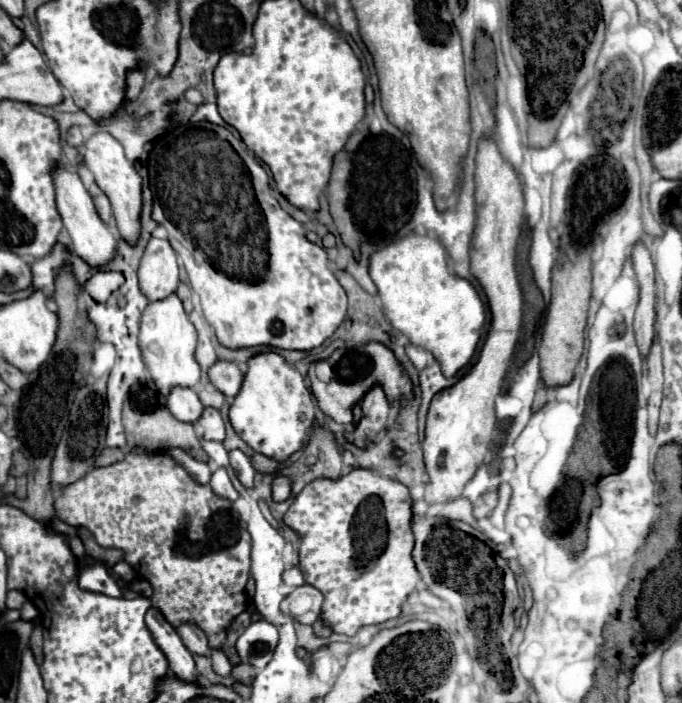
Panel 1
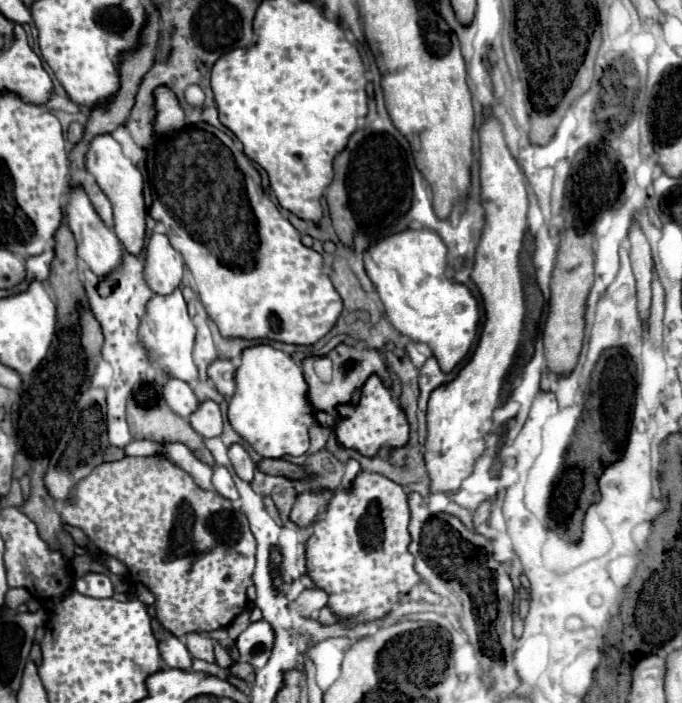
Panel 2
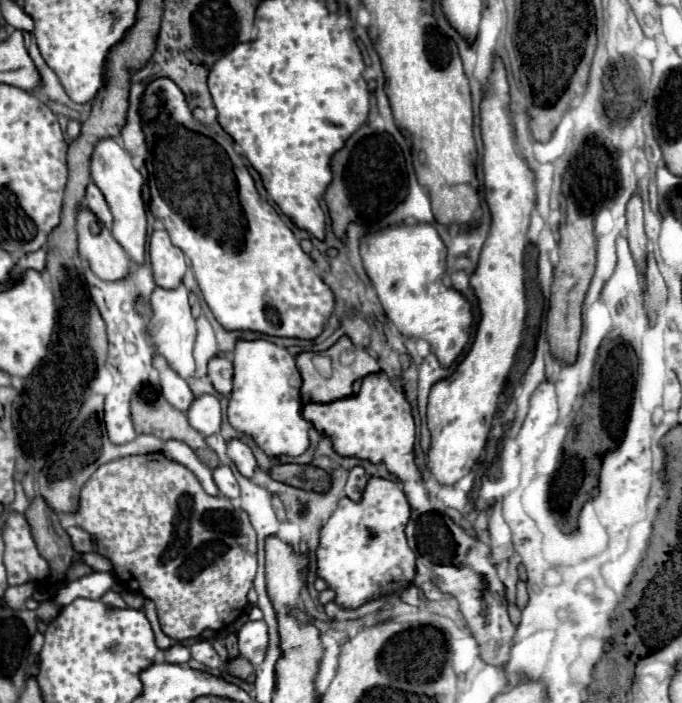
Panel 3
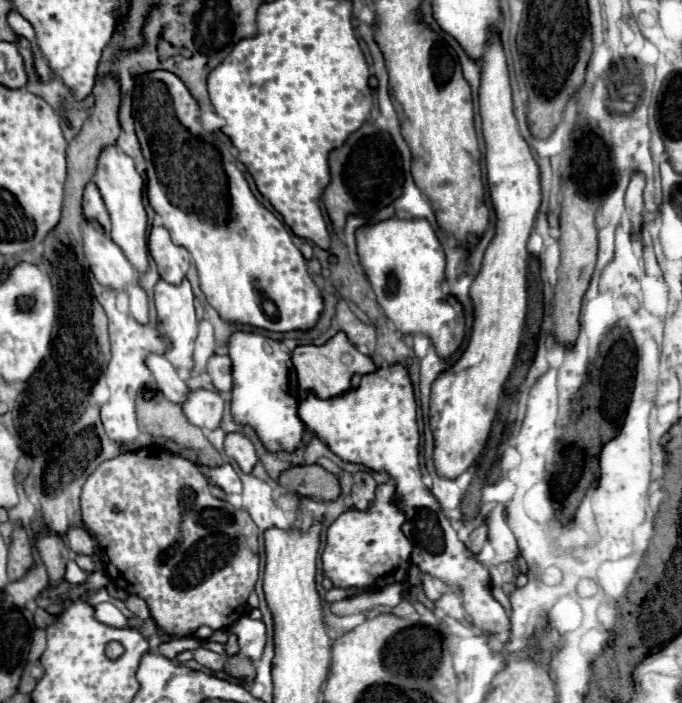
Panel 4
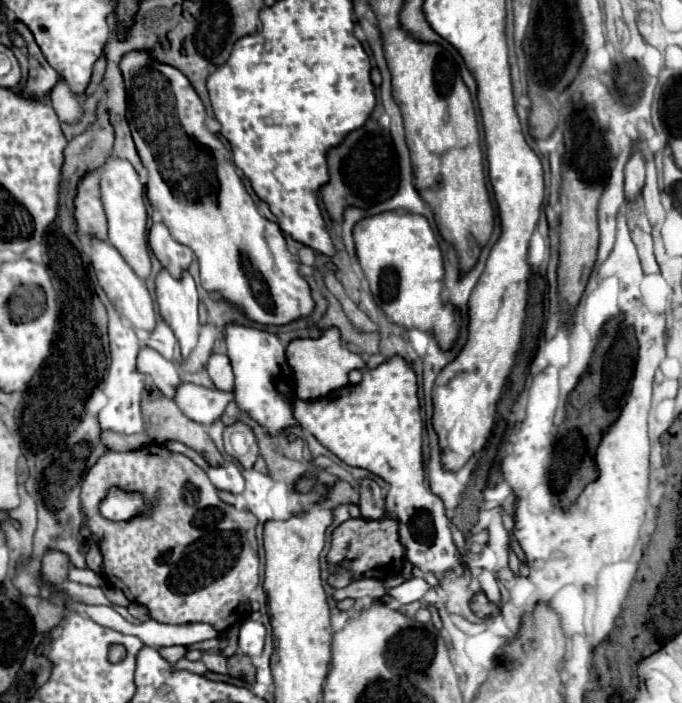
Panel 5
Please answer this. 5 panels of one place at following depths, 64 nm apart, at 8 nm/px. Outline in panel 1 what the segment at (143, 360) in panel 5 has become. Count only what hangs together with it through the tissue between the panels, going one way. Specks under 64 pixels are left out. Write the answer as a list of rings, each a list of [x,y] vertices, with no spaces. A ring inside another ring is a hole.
[[[174,388],[168,396],[168,402],[166,402],[170,414],[180,420],[180,422],[198,422],[198,418],[202,416],[202,402],[198,400],[196,392],[190,390],[190,388]]]

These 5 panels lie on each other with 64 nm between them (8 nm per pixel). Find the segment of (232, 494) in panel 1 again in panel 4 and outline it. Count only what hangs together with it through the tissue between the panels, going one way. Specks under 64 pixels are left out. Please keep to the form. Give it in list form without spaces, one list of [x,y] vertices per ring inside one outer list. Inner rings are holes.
[[[230,464],[218,466],[218,468],[200,468],[204,472],[204,476],[208,476],[210,484],[220,486],[226,494],[240,494],[242,492],[242,482],[238,478],[238,474],[234,472],[234,468]]]

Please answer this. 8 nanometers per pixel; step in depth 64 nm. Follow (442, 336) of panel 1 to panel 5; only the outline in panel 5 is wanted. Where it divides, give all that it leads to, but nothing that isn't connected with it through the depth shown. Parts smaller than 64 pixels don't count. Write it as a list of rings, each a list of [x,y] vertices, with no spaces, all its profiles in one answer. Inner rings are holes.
[[[382,212],[370,218],[360,220],[354,226],[354,242],[356,242],[356,254],[358,262],[364,270],[364,276],[368,278],[372,296],[376,304],[392,318],[394,324],[402,326],[404,330],[422,330],[422,332],[434,332],[434,338],[442,350],[450,350],[460,334],[462,316],[460,310],[452,304],[444,302],[440,296],[442,290],[442,278],[444,278],[444,264],[442,264],[442,252],[438,246],[438,240],[424,216],[418,214],[398,214],[398,212]]]

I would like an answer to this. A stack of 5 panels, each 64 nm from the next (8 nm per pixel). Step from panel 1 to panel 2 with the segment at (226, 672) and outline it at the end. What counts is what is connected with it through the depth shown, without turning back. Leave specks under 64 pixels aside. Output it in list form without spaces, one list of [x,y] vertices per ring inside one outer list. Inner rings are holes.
[[[214,644],[214,658],[216,658],[216,664],[220,668],[230,668],[232,664],[232,659],[229,655],[229,652],[222,644]]]

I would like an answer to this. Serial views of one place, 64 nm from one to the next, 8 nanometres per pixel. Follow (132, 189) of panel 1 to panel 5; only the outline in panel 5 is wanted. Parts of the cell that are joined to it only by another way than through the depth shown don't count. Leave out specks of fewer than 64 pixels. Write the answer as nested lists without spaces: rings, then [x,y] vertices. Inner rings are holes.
[[[110,156],[102,166],[100,174],[100,190],[102,190],[102,204],[108,216],[108,240],[110,244],[124,256],[130,268],[142,280],[150,274],[150,252],[148,252],[148,238],[146,238],[146,206],[144,206],[144,186],[134,170],[134,166],[124,160]]]

